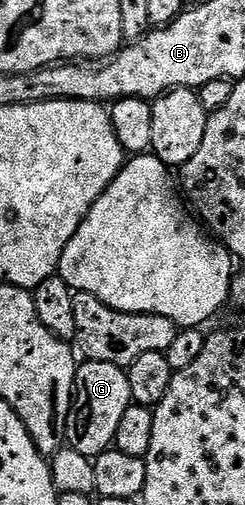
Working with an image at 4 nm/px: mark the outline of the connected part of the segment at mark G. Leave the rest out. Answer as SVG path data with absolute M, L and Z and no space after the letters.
M86 360L79 363L78 373L74 375L74 399L70 401L65 443L91 458L111 451L116 429L131 403L126 369L118 368L112 362Z

